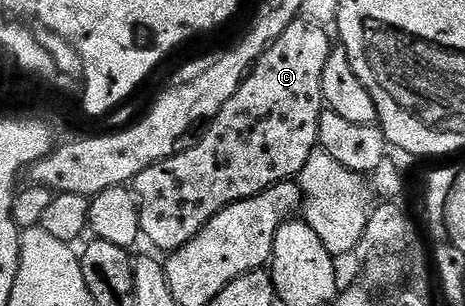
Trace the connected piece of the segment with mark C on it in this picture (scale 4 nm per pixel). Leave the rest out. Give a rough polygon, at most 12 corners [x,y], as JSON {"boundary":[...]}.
{"boundary":[[296,19],[193,147],[134,180],[163,253],[318,150],[325,24]]}

